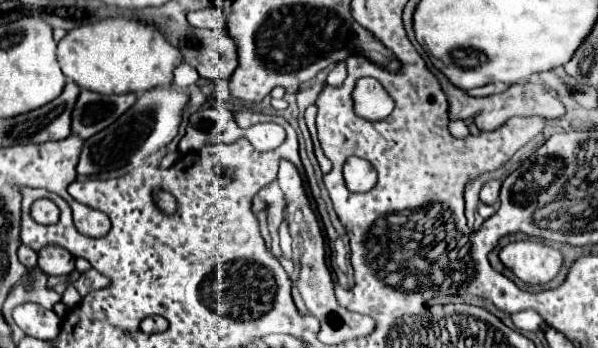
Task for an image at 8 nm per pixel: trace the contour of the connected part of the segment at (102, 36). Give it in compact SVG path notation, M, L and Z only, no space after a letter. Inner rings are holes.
M107 17L97 23L91 23L83 29L71 29L57 43L57 57L61 71L65 77L73 79L81 89L101 91L101 93L145 93L155 87L165 87L173 81L173 71L183 63L183 55L175 49L165 37L163 31L153 27L151 23L141 23L137 19L127 17Z

